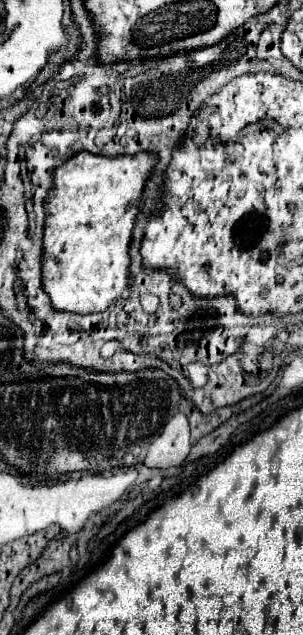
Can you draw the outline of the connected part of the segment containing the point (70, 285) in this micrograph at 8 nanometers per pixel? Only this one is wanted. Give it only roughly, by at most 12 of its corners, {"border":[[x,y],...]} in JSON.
{"border":[[79,152],[47,200],[55,310],[129,292],[131,236],[159,156]]}

